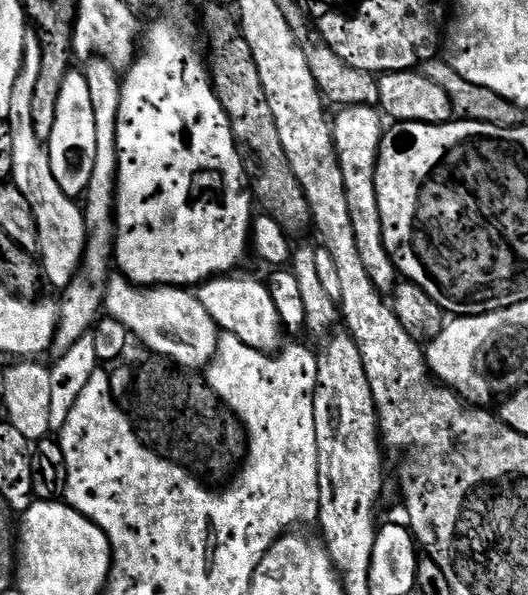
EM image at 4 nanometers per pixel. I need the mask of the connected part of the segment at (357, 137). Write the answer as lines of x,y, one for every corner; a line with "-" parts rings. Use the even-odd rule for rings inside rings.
344,107
338,114
333,119
335,152
341,165
341,177
345,177
345,197
349,197
349,214
353,221
353,233
357,237
357,249
373,285
377,285
381,292
391,293
395,290
400,274
385,249
375,184
375,166
379,160
379,146
383,140
385,123
375,107

